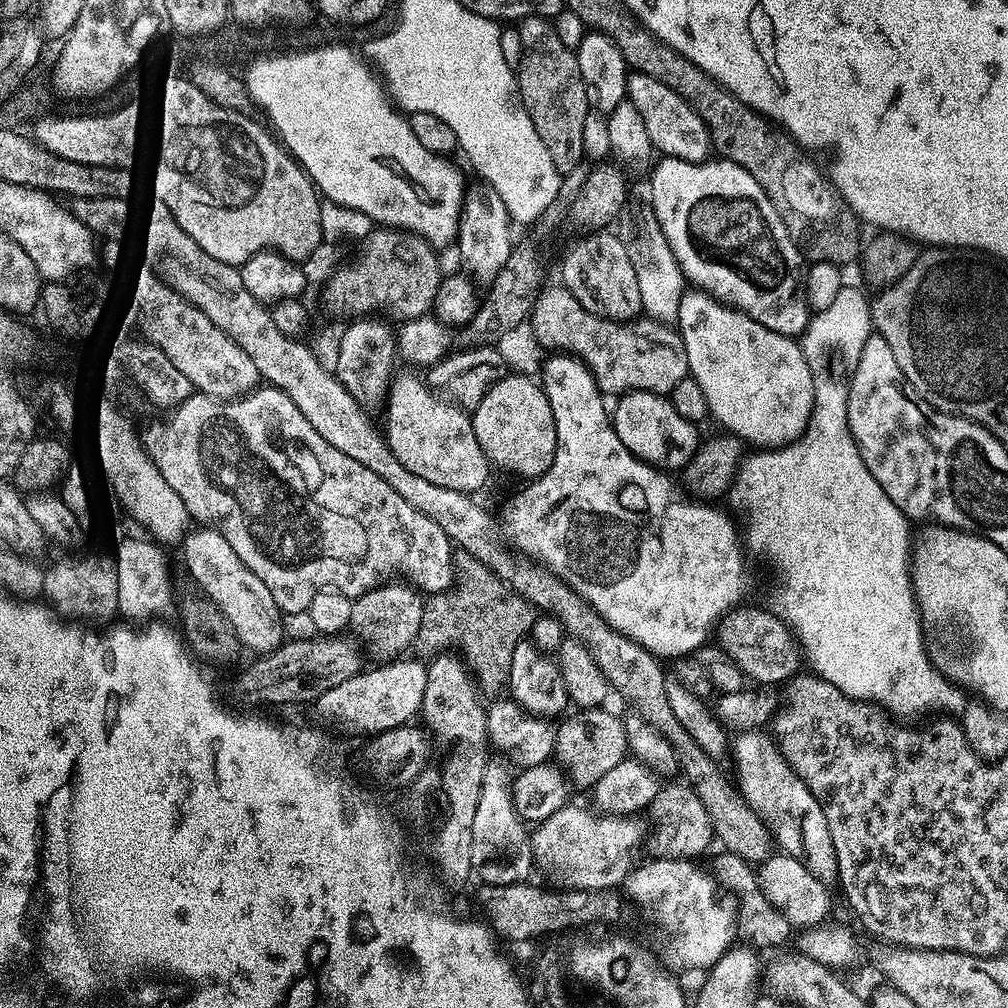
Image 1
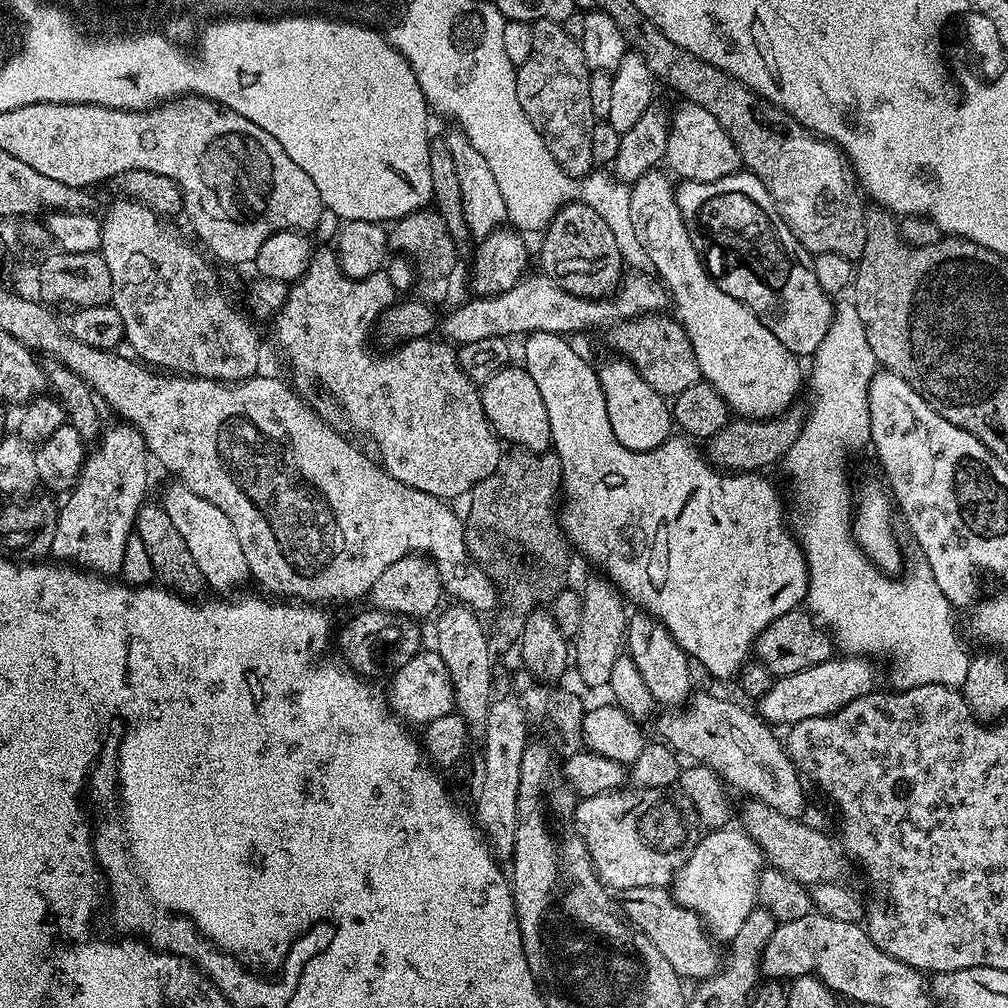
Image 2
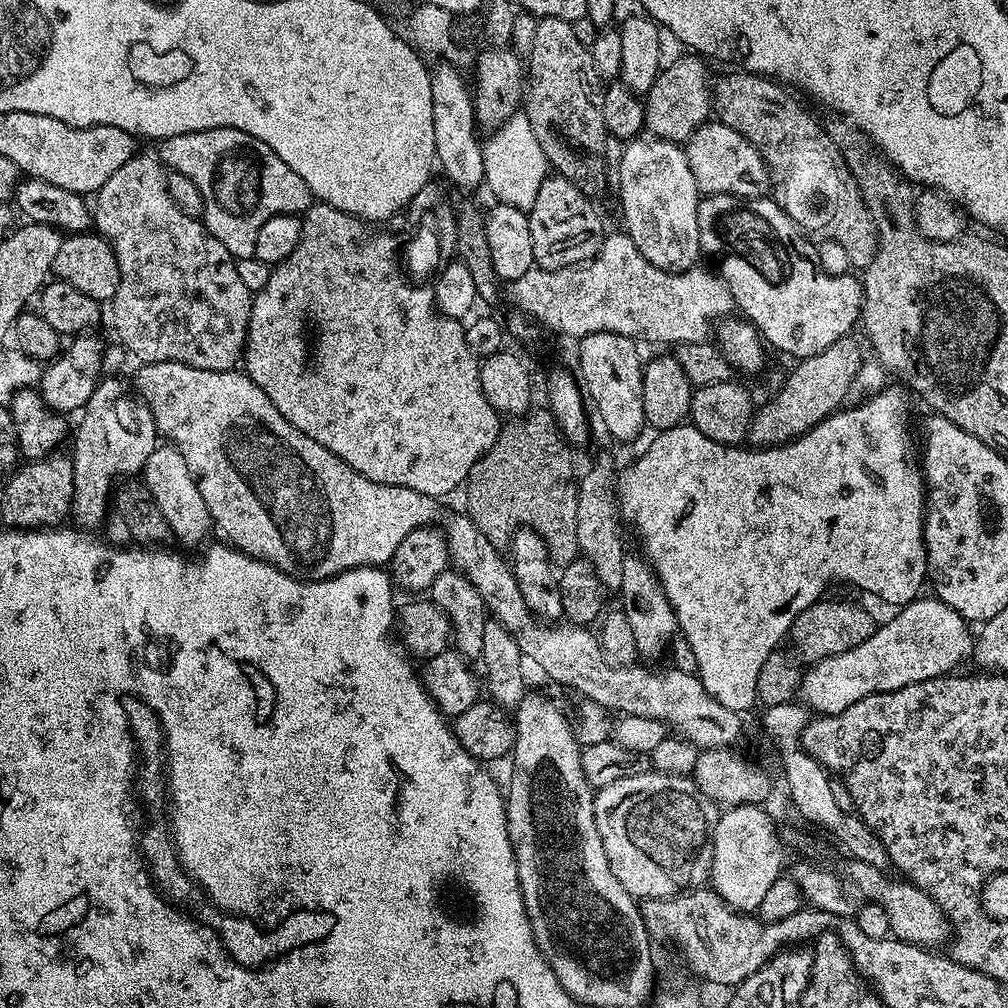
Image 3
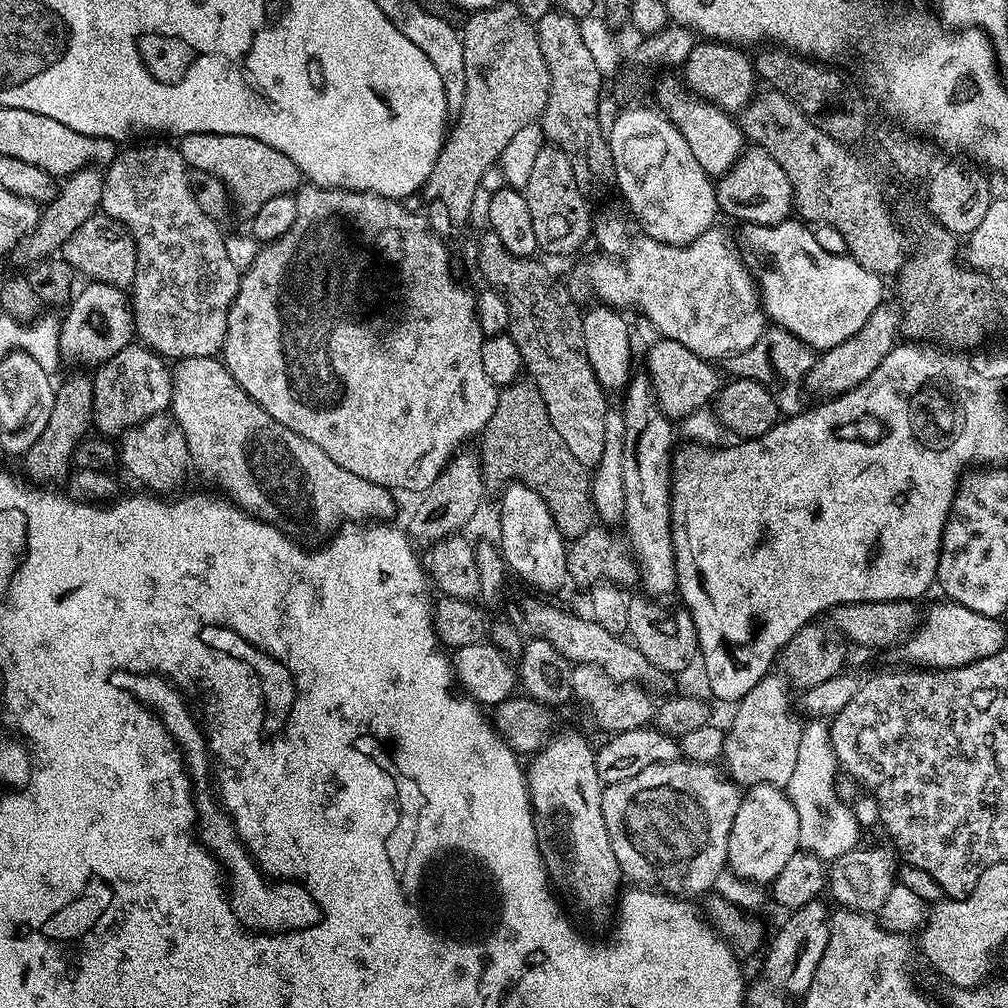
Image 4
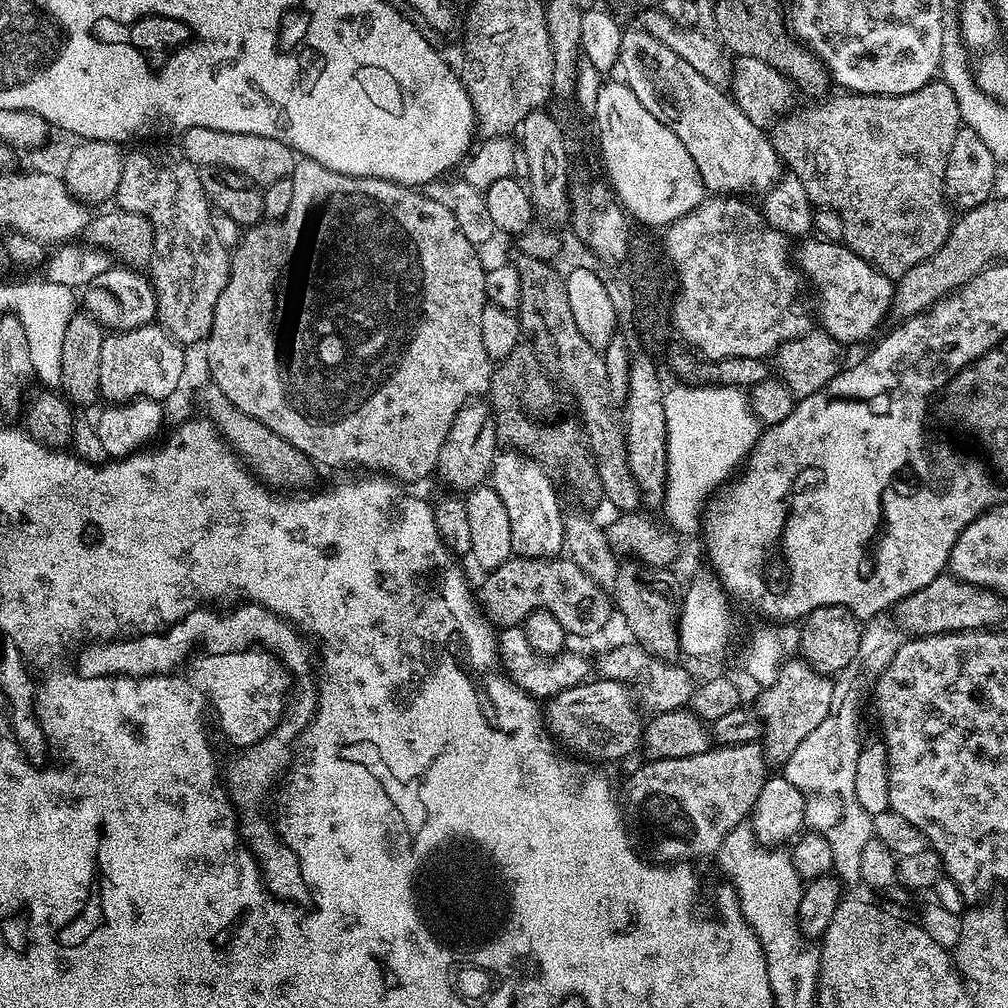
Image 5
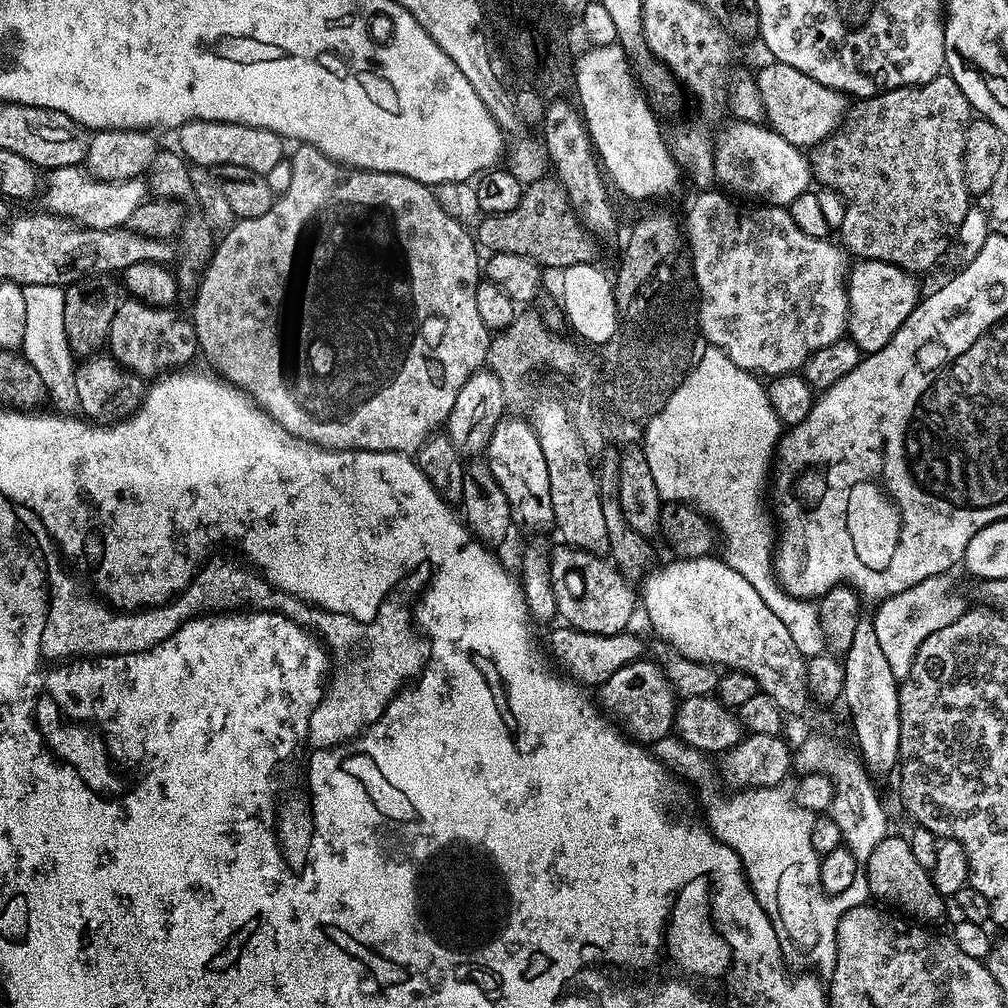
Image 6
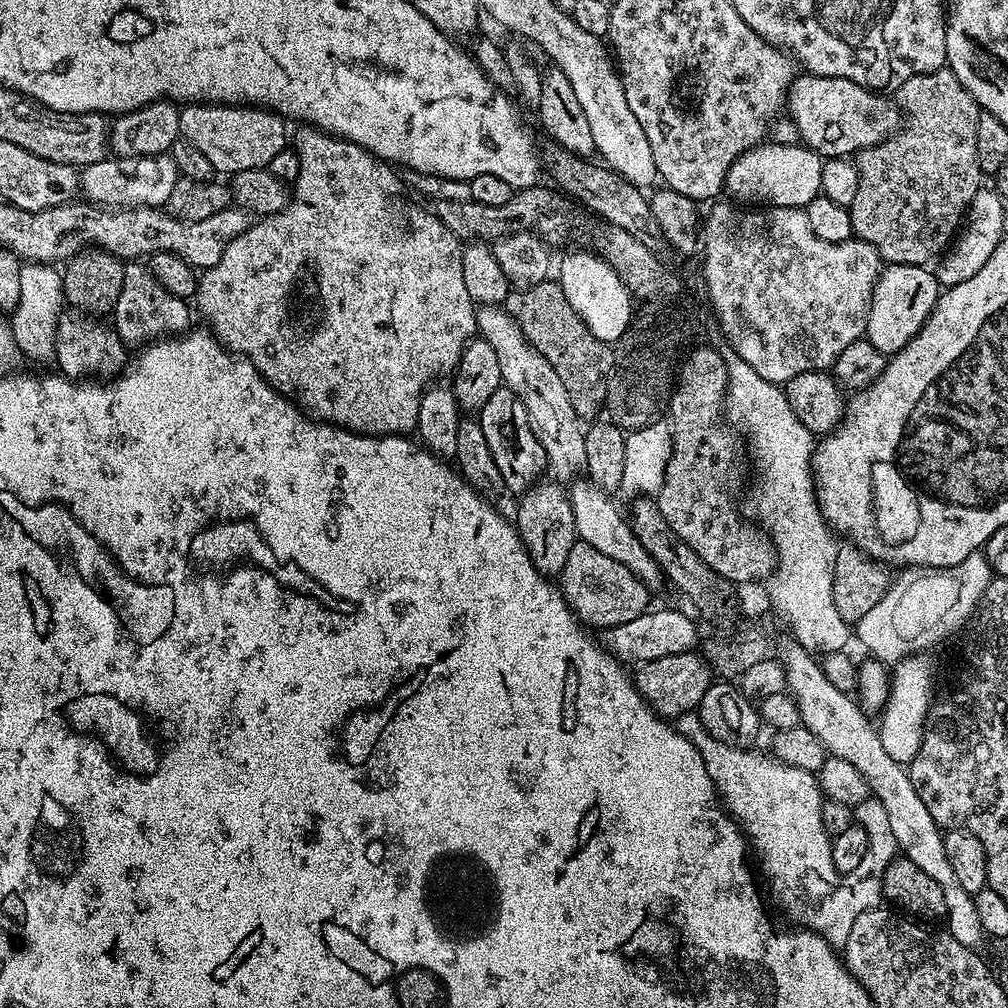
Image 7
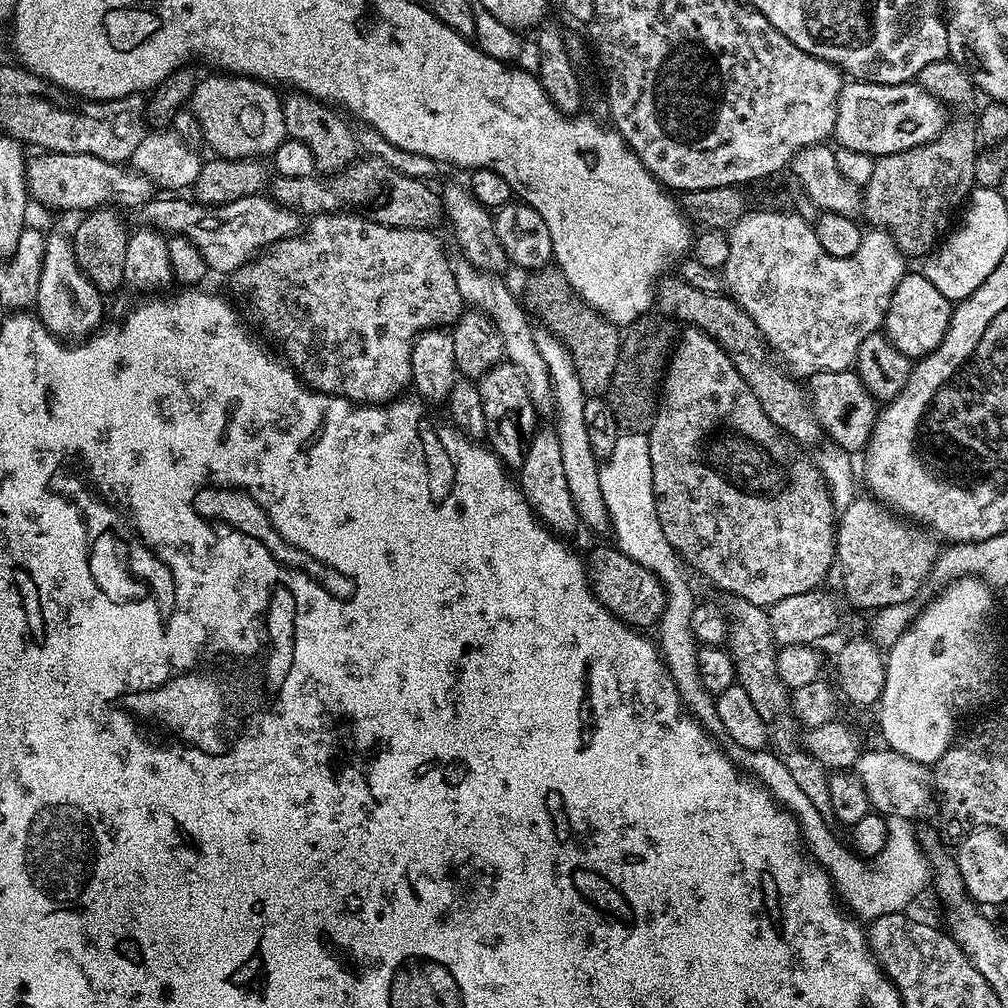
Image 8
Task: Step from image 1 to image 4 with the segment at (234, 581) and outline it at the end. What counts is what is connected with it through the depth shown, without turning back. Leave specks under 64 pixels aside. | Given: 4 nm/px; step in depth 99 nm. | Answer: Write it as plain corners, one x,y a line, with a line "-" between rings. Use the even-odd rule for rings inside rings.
171,414
151,416
136,424
119,437
118,460
124,463
124,468
136,480
145,484
152,494
176,494
181,491
184,479
190,473
188,447
186,438
-
177,491
177,492
176,492
-
176,492
176,493
168,493

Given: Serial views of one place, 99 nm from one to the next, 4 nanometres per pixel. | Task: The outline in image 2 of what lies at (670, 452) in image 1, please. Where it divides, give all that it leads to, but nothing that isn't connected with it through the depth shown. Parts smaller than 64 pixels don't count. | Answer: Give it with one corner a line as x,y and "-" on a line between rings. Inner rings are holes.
611,358
599,365
600,385
606,398
606,414
610,414
610,430
622,446
635,452
649,452
666,442
674,432
670,404
647,384
635,367
623,358

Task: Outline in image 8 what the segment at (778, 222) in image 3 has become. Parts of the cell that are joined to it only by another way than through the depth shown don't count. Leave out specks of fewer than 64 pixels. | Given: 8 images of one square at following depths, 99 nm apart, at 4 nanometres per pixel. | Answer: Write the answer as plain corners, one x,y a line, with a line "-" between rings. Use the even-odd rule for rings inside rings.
909,271
898,282
890,298
890,306
884,315
882,331
892,345
902,350
902,354
906,354
909,358
926,357
942,342
950,326
953,307
953,301
938,294
934,282
930,282
919,271

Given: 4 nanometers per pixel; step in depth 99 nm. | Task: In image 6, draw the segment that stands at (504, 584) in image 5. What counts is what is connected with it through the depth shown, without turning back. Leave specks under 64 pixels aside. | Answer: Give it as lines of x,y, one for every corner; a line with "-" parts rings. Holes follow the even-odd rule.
557,543
557,548
551,549
552,585
554,586
554,598
558,602
558,616
569,628
576,628
580,632
590,634
618,634
629,627
632,615
638,612
638,592
634,589
633,581
628,580
611,559
595,552
587,552
581,548
570,548
567,544

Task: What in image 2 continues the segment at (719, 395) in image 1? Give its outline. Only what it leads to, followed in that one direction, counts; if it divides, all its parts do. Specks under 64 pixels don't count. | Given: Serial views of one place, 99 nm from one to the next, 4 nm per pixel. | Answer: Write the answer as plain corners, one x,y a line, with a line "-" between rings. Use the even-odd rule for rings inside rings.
653,170
638,178
631,185
630,194
631,219
634,222
635,233
648,255
648,263
656,267
655,275
662,281
669,297
671,307
676,307
675,319
686,330
690,338
690,346
694,346
694,358
698,358
701,377
722,394
729,409
737,417
749,420
769,420
771,416
780,416
797,403
796,395
800,392
801,361
738,298
730,298
726,290
716,285
715,280
708,275
700,251
694,246
692,236
686,230
682,214
678,210
676,188
673,181
663,171

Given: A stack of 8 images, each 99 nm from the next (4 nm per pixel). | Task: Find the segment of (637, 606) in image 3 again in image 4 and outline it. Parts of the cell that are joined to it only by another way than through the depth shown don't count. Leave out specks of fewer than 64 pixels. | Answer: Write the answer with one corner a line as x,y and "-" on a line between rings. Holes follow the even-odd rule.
635,371
629,377
628,386
624,390
626,400
622,403
624,421
626,422
626,442
622,458
622,490
626,490
626,506
622,521
623,531
638,569
638,584
649,597
665,598
677,591
676,559
674,558
674,542
672,541
672,444
673,423
659,408
653,392
653,386
647,373

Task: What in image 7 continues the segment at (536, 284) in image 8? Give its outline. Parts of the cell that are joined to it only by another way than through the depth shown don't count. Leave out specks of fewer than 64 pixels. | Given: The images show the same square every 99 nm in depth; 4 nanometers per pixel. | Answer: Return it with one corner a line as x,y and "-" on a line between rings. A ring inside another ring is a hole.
549,278
538,282
538,286
521,288
505,298
502,307
518,322
522,334
545,358
564,356
564,372
568,372
566,390
575,406
576,415
585,421
592,422
601,415
605,407
604,377
608,375
608,350
589,336
586,322
566,302
567,294
555,279

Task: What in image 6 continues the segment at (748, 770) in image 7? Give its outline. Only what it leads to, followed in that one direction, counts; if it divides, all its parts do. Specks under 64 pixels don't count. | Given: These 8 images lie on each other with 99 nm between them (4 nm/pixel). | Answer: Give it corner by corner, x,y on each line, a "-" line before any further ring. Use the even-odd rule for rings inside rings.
675,734
651,745
650,751
657,760
667,762
673,769
676,767
690,783
696,784
700,800
708,811
707,827
717,840
738,854
748,884
770,918
770,926
774,926
778,946
789,969
815,970
821,977
831,977
836,961
838,922
846,910
859,905
856,900
839,898
862,896
862,904
867,904
870,895
869,892
852,894
850,886
837,896
825,892
820,881
821,855
810,842
810,830
814,830
816,821
813,809
803,808
799,799
794,798
793,793
791,796
784,786
746,788
728,794
732,796
723,796
716,789
718,768
713,757
682,743

